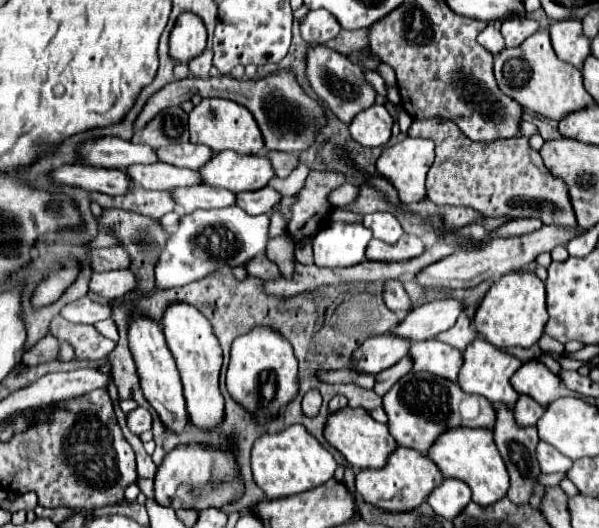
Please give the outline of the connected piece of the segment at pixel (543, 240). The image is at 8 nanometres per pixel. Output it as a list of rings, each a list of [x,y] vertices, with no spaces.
[[[543,225],[539,231],[523,237],[509,237],[509,239],[495,239],[485,243],[481,249],[473,251],[455,251],[453,255],[439,259],[437,263],[431,263],[429,267],[421,269],[415,275],[415,281],[423,289],[433,289],[433,287],[445,287],[445,289],[469,289],[477,287],[481,281],[487,279],[499,279],[505,273],[513,273],[523,269],[527,263],[535,261],[535,257],[543,251],[551,251],[555,245],[567,243],[577,233],[581,231],[579,225],[575,227],[559,227],[559,225]]]

